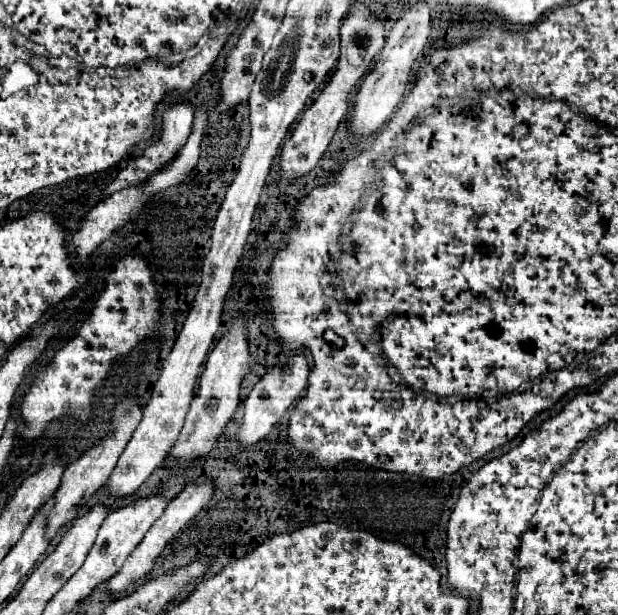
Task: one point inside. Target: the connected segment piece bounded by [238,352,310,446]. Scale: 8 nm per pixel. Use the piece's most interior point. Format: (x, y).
(279, 389)

